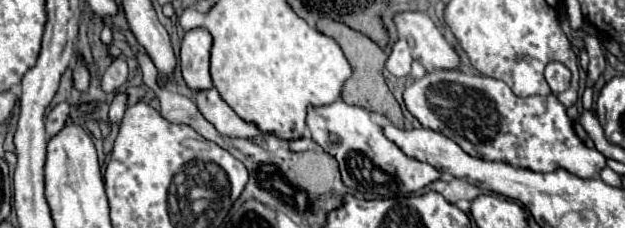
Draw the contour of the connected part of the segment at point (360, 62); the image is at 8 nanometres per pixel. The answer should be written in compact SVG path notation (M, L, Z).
M331 17L319 19L319 21L317 21L317 29L323 31L325 35L333 37L333 39L339 43L339 47L343 49L347 61L349 61L351 67L353 67L353 75L345 81L345 85L343 85L343 89L341 89L343 101L349 103L349 105L359 105L359 107L363 107L363 109L381 113L381 115L387 117L393 125L403 127L401 107L399 107L399 103L395 101L393 93L389 91L389 87L385 85L385 79L383 79L383 65L385 65L387 53L385 53L377 43L373 43L367 35L363 35L363 33L347 27L345 23L331 19Z

